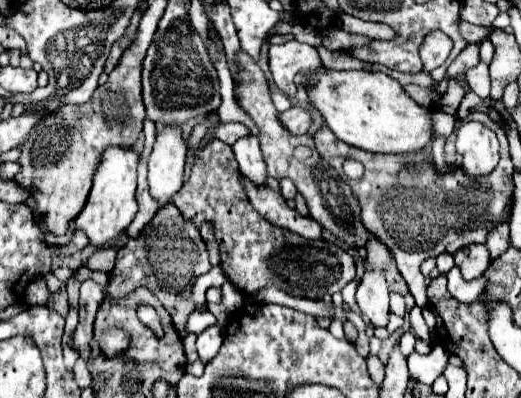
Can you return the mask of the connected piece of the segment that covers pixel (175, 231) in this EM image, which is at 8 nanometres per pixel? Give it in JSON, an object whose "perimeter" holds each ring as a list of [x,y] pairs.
{"perimeter":[[[164,204],[150,224],[144,226],[142,234],[136,240],[128,240],[118,248],[118,260],[110,272],[108,292],[112,298],[126,298],[134,288],[148,288],[162,302],[162,306],[172,314],[174,302],[190,294],[194,278],[210,270],[206,244],[200,238],[198,228],[192,222],[186,222],[180,210],[174,204]]]}

